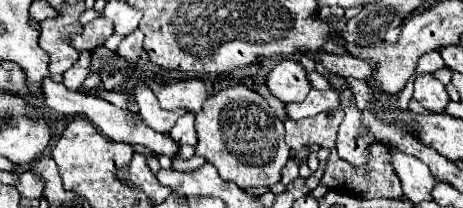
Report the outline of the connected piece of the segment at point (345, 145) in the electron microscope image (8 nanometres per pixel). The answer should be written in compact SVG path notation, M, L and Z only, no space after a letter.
M353 105L345 107L345 119L339 127L337 153L353 165L363 165L367 161L367 145L369 135L361 127L361 111Z

